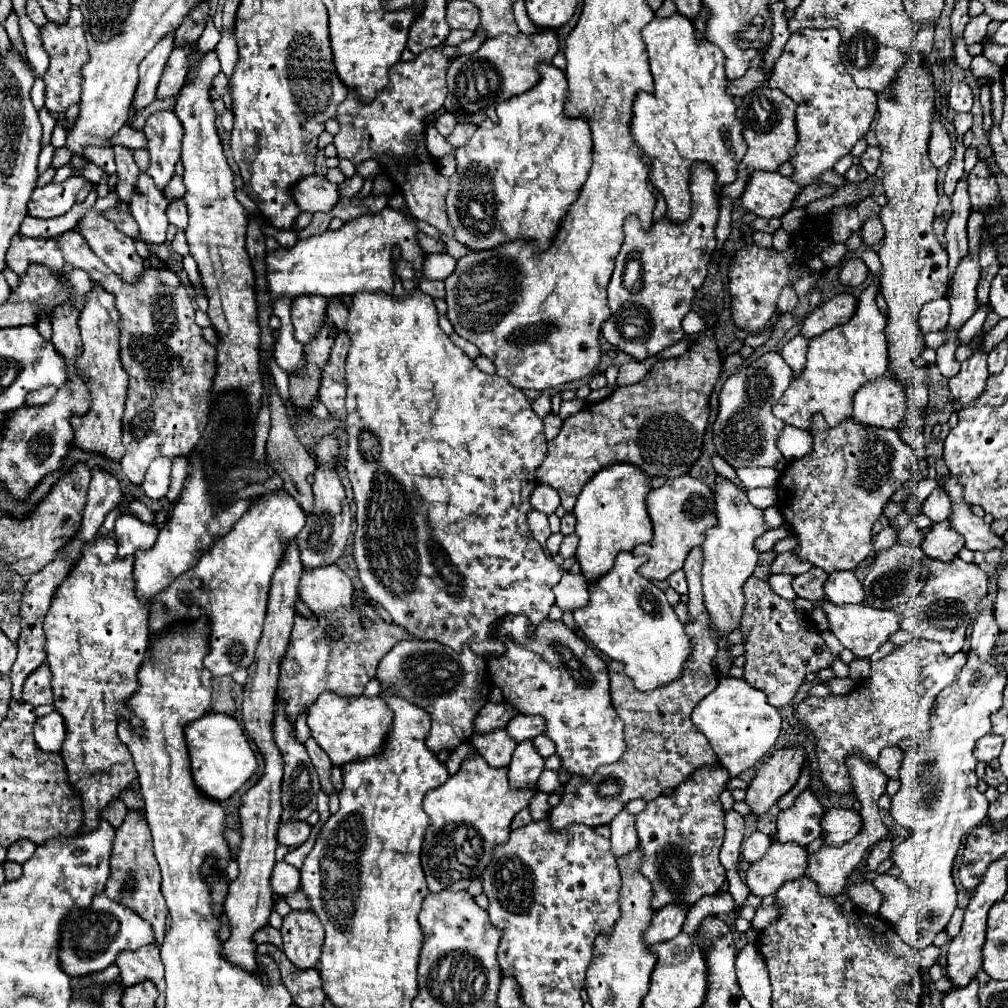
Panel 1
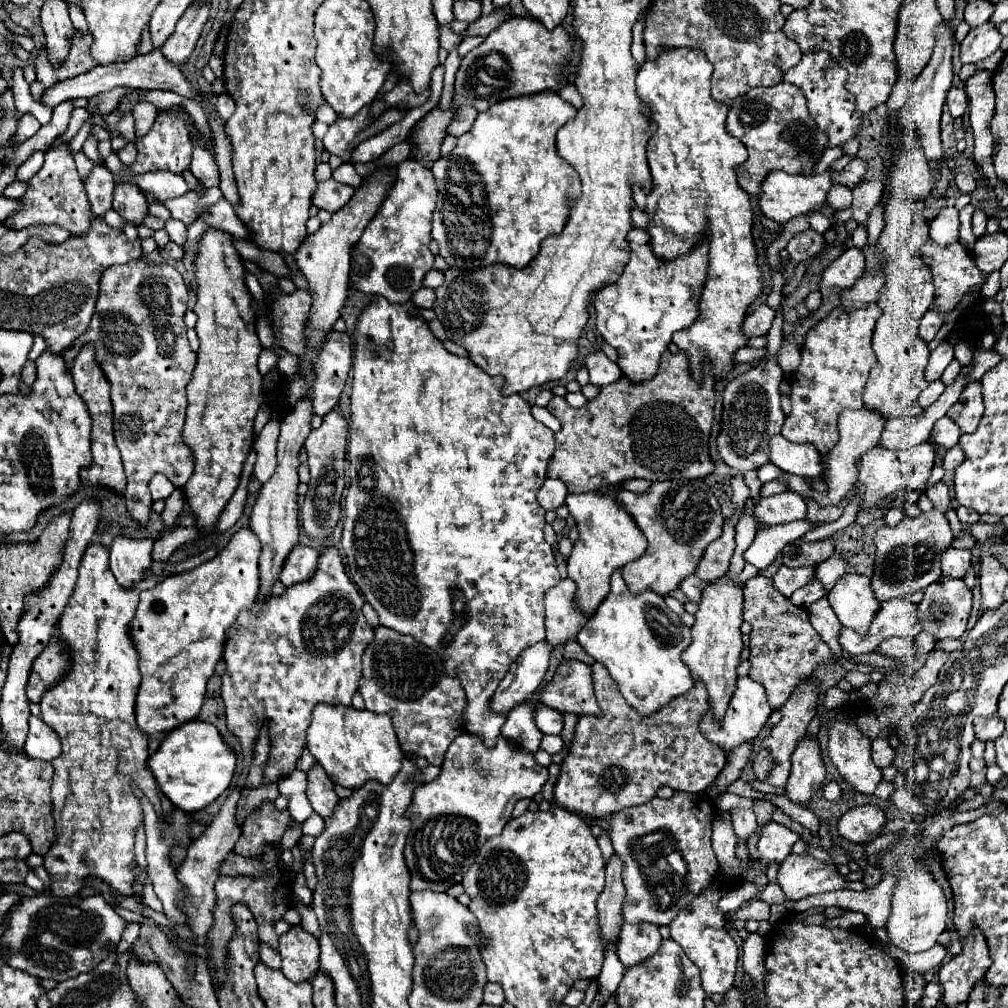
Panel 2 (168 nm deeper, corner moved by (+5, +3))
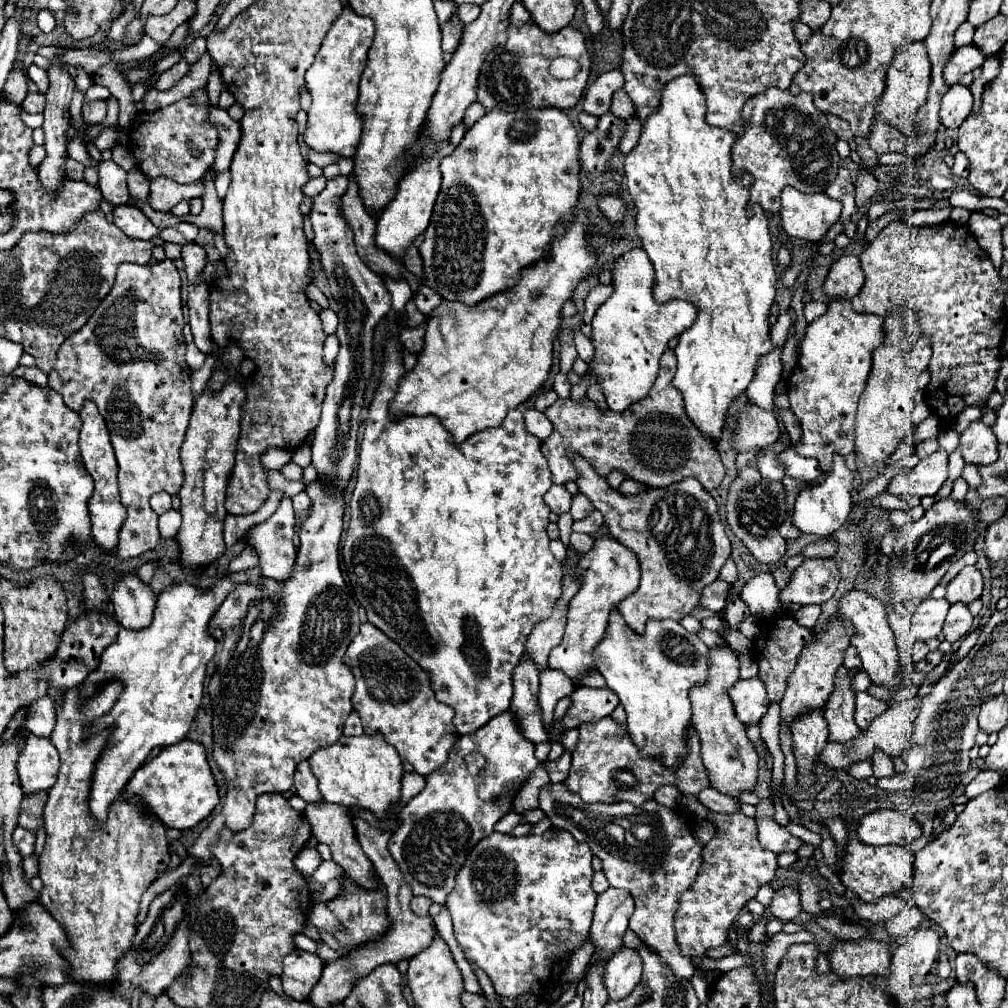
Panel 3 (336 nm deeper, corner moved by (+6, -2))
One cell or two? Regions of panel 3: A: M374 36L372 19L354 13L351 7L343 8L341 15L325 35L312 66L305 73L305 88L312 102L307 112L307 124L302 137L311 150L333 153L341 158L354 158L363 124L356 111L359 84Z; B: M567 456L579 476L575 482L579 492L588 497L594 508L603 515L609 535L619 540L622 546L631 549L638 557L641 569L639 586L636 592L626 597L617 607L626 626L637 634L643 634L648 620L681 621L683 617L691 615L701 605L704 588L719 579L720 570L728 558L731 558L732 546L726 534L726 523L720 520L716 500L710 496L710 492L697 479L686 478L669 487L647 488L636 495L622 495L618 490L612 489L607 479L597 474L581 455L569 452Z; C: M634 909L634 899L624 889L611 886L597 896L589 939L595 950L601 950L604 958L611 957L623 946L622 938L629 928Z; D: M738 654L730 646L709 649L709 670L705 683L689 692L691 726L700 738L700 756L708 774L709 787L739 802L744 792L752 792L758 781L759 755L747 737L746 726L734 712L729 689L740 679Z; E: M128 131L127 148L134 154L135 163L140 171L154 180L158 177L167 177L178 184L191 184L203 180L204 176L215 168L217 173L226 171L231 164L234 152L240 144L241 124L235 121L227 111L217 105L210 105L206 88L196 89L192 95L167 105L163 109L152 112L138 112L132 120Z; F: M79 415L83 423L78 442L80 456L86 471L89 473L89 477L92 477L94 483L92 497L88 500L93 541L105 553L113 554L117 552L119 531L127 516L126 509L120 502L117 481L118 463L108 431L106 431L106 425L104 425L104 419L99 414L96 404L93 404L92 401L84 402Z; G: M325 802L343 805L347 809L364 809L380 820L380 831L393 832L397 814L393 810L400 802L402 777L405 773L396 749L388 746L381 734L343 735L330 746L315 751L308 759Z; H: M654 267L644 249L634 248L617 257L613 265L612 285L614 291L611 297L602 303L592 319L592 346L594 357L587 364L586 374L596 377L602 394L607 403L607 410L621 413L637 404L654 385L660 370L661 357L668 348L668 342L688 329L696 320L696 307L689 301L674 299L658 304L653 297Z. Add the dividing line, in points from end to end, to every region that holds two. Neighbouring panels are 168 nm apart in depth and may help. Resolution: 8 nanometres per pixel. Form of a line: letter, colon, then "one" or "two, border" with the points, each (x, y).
A: one
B: one
C: one
D: one
E: two, border (210, 105), (208, 107), (208, 121), (218, 135), (214, 161), (212, 163), (213, 167)
F: one
G: one
H: one

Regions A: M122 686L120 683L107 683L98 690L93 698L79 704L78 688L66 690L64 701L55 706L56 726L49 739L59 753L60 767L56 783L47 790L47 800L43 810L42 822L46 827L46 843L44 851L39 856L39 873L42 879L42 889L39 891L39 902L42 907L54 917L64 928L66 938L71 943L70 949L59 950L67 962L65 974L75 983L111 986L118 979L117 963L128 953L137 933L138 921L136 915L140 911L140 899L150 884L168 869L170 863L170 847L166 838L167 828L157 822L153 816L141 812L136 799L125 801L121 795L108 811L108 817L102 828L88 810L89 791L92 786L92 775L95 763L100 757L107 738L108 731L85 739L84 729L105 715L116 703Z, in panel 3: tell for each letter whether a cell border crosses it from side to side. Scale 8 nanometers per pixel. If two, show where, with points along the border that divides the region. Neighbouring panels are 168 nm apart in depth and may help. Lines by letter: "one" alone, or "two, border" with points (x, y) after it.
A: one

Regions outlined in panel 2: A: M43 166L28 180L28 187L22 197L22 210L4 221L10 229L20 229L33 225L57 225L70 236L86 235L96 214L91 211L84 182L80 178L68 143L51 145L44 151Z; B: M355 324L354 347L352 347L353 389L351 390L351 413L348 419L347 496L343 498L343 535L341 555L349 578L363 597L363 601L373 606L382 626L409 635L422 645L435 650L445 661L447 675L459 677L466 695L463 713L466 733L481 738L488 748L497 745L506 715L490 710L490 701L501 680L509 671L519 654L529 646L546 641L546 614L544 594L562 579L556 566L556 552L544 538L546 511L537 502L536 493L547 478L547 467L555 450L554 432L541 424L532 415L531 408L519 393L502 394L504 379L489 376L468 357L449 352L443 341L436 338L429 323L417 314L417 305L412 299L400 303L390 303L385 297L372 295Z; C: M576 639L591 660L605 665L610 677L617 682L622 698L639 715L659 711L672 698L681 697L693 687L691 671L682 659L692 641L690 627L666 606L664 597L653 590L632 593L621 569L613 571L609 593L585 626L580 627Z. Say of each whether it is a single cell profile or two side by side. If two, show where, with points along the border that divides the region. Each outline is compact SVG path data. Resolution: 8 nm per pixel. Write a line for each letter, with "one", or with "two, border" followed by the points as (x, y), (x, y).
A: one
B: one
C: one

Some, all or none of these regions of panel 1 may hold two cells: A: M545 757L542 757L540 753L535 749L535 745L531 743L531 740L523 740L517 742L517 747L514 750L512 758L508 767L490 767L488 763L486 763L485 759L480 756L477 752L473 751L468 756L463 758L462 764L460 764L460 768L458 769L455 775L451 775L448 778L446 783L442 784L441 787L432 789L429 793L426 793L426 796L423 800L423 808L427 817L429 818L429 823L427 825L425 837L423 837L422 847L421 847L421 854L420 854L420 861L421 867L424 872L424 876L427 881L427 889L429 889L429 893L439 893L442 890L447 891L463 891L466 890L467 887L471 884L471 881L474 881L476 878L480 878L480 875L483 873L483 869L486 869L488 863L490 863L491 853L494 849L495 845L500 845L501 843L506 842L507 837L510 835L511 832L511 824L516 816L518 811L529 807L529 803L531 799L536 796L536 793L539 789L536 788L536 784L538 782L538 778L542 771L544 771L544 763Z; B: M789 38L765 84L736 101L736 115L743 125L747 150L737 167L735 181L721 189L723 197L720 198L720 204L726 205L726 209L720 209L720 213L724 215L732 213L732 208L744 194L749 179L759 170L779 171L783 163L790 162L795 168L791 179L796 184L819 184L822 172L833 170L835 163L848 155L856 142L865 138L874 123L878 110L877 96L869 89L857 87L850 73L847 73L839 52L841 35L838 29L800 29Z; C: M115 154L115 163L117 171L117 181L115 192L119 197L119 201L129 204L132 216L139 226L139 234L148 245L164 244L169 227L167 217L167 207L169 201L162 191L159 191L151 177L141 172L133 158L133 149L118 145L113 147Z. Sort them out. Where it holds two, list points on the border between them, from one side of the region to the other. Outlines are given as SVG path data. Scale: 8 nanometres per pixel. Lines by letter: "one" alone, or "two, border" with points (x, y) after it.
A: two, border (507, 768), (508, 782), (513, 789), (522, 788), (526, 785), (535, 786)
B: two, border (764, 85), (782, 90), (796, 105), (797, 142), (789, 161)
C: two, border (141, 172), (137, 177), (130, 203)

